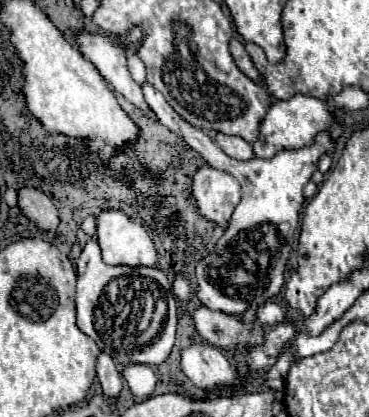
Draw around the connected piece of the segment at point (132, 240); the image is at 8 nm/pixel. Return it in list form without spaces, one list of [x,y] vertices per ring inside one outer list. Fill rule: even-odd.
[[[102,210],[96,216],[96,236],[102,260],[110,266],[154,266],[156,248],[148,232],[124,212]]]

